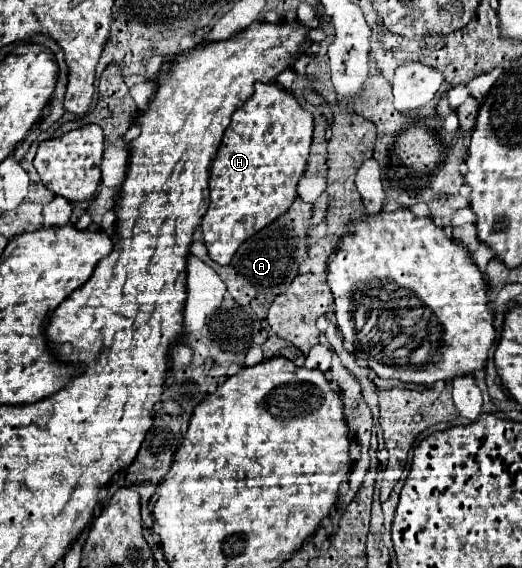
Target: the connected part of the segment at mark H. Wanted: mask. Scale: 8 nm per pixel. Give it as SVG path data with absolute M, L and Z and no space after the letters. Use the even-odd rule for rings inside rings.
M261 82L255 84L255 94L233 114L231 124L223 134L223 142L209 170L211 204L207 214L203 216L201 230L209 258L213 262L221 266L229 264L237 248L247 238L251 238L253 234L275 222L279 214L285 214L285 210L289 210L289 206L297 196L295 194L297 182L307 166L311 134L313 134L313 116L299 106L293 94L279 88L277 84L261 84Z

